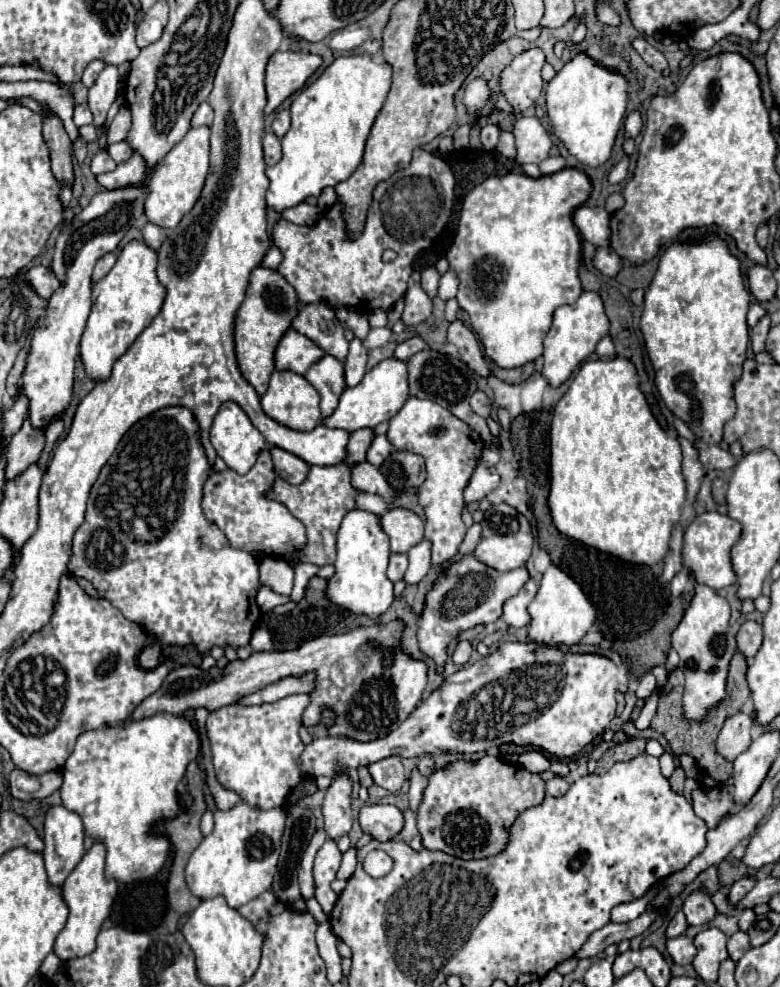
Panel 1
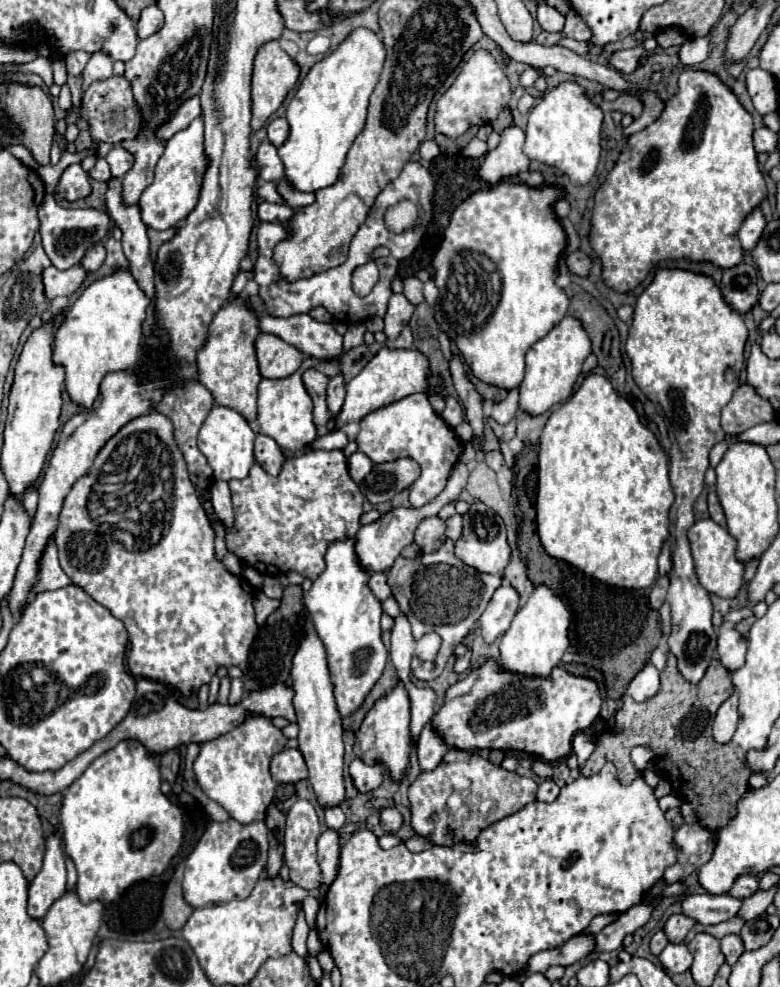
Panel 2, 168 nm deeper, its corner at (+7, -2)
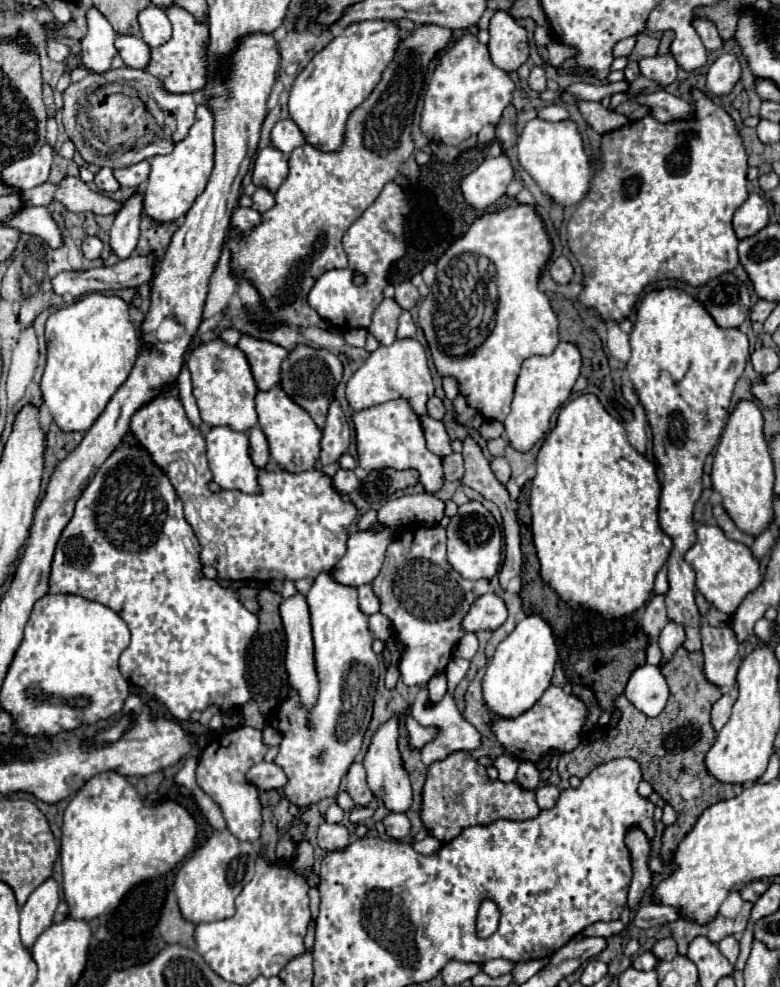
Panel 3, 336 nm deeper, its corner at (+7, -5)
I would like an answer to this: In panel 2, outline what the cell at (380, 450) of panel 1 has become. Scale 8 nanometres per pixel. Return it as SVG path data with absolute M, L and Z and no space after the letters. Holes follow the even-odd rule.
M355 451L355 453L349 457L349 473L351 473L351 477L353 477L357 483L363 481L363 477L371 471L371 467L373 467L373 461L371 461L365 453L361 453L361 451Z

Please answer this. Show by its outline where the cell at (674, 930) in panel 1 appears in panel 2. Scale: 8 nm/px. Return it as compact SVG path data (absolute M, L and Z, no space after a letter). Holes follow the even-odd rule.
M659 929L653 937L651 937L651 953L653 955L659 955L663 949L665 949L665 945L667 945L669 941L667 941L667 935L665 935L665 931L663 929Z

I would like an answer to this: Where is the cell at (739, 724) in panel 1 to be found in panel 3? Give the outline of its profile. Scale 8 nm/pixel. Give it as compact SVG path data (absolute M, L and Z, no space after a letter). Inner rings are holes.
M733 686L733 688L723 690L723 696L713 704L711 724L713 724L715 732L719 732L727 724L727 720L731 718L731 708L733 708L735 700L737 700L737 688Z

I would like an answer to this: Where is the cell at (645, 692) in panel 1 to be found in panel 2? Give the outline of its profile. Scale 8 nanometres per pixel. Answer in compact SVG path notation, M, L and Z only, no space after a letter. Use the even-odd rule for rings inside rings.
M647 663L629 683L627 695L631 695L635 701L645 701L653 697L657 689L659 689L659 671L651 663Z

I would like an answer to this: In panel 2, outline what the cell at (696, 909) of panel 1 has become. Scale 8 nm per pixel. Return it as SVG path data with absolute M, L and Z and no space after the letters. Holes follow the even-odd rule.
M679 913L679 915L671 915L667 919L663 931L667 933L667 939L671 943L681 943L693 925L695 925L695 919L689 919L687 915Z

